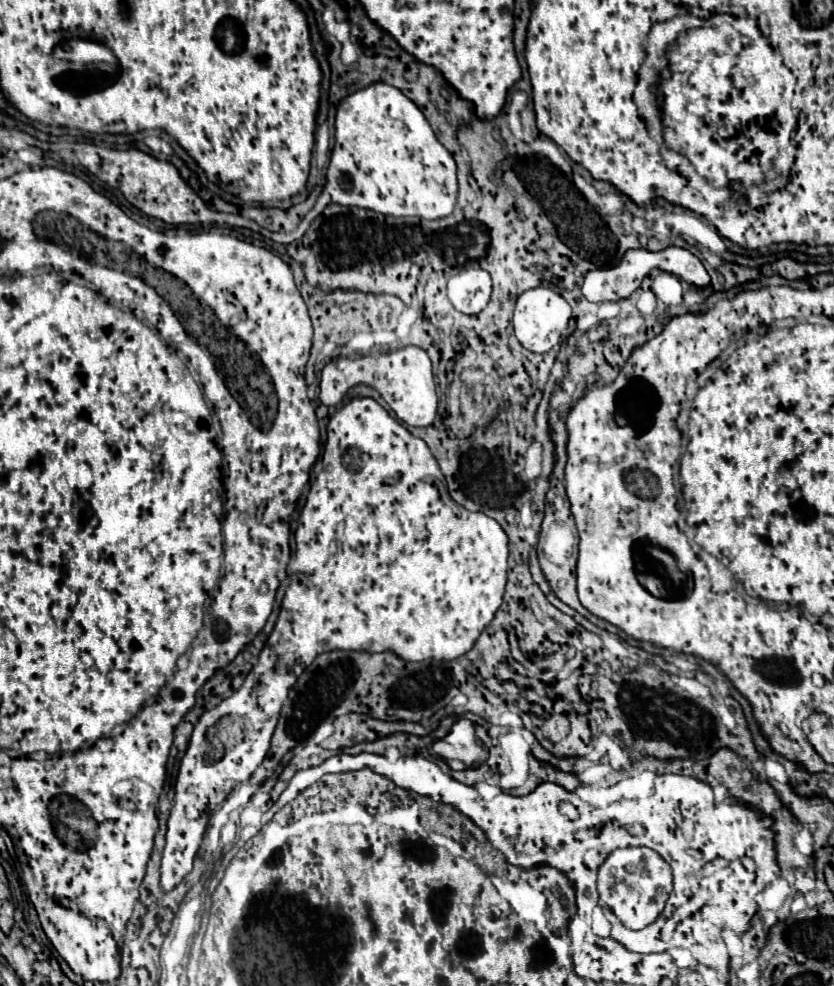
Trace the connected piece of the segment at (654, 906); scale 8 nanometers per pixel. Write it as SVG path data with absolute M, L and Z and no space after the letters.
M628 846L614 850L598 870L600 902L606 904L630 930L646 928L660 916L662 910L676 910L679 906L688 904L688 896L682 896L682 900L670 900L670 894L678 886L682 884L676 884L676 876L673 877L670 864L658 852L644 846Z

